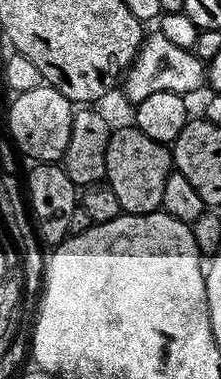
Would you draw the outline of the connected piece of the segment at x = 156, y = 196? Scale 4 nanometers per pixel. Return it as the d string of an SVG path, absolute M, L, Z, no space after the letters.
M134 126L116 127L109 138L107 147L106 183L110 184L117 202L121 202L123 212L140 216L154 212L163 203L165 178L173 170L173 156L168 145L158 144L149 134L141 134Z

